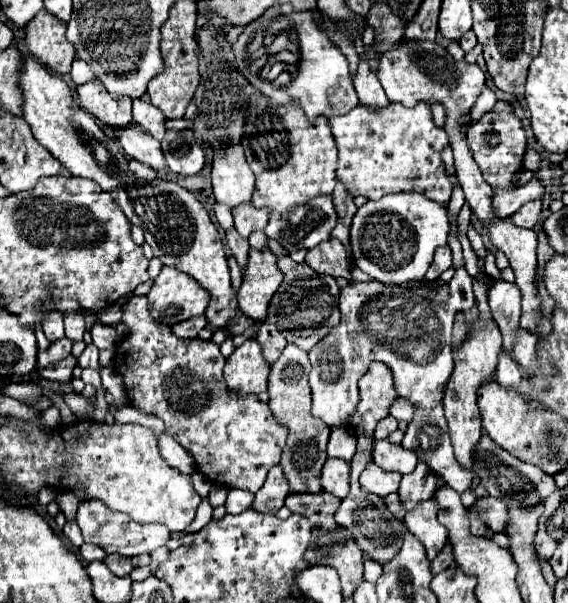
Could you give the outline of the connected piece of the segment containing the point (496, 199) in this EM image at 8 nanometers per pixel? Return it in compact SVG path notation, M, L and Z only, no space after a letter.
M533 178L521 188L509 188L509 190L495 190L493 192L493 210L499 218L513 216L523 204L531 200L539 200L543 196L543 184L539 178Z

